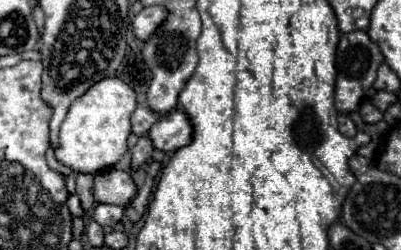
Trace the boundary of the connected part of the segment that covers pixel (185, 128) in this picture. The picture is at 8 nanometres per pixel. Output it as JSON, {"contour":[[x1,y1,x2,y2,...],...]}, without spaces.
{"contour":[[179,109,163,115,147,133,151,139,153,147,167,153,167,151,177,151,179,147,187,145,191,141,193,127,187,119,187,115]]}

